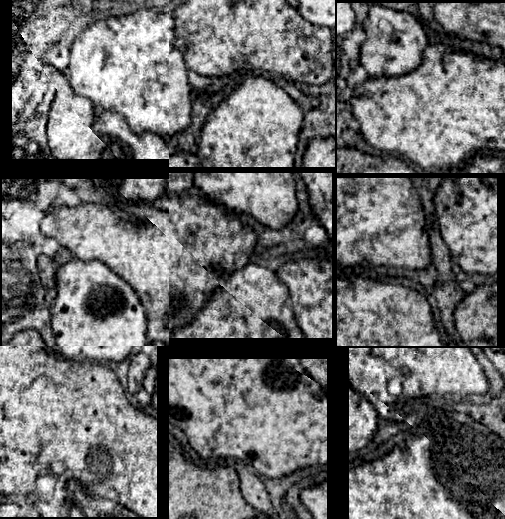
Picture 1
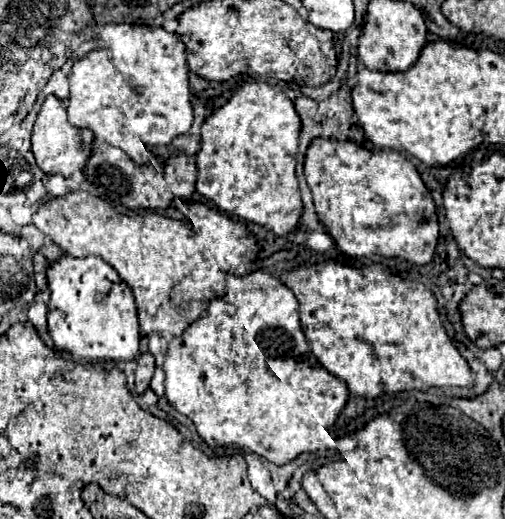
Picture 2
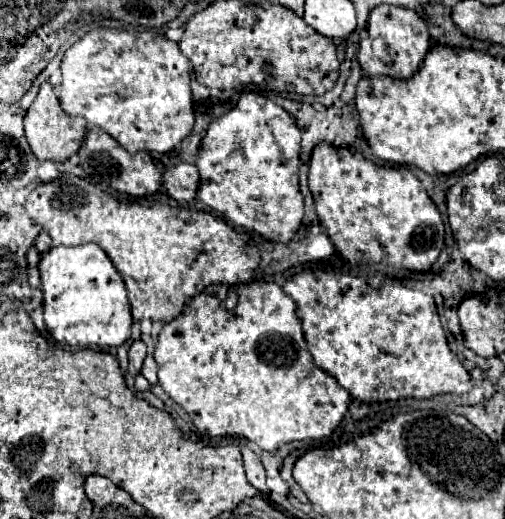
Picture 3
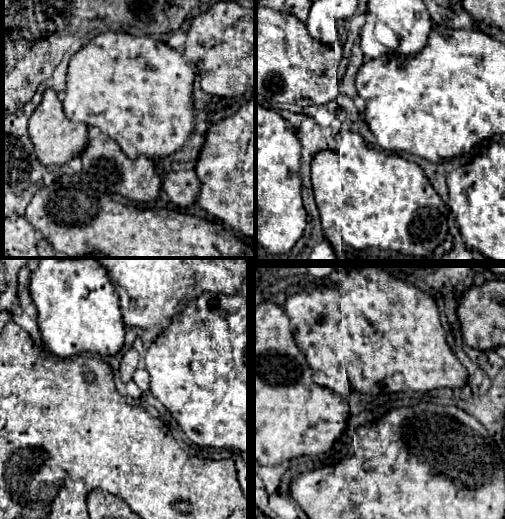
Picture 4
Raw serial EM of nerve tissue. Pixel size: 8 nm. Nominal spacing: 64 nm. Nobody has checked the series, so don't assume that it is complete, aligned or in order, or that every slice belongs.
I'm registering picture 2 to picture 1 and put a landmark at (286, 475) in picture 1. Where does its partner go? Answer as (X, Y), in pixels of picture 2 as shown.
(294, 464)

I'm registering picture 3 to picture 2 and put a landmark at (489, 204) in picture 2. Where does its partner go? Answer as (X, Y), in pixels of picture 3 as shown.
(495, 214)

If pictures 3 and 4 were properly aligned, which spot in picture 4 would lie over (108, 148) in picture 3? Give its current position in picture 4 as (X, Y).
(113, 156)

